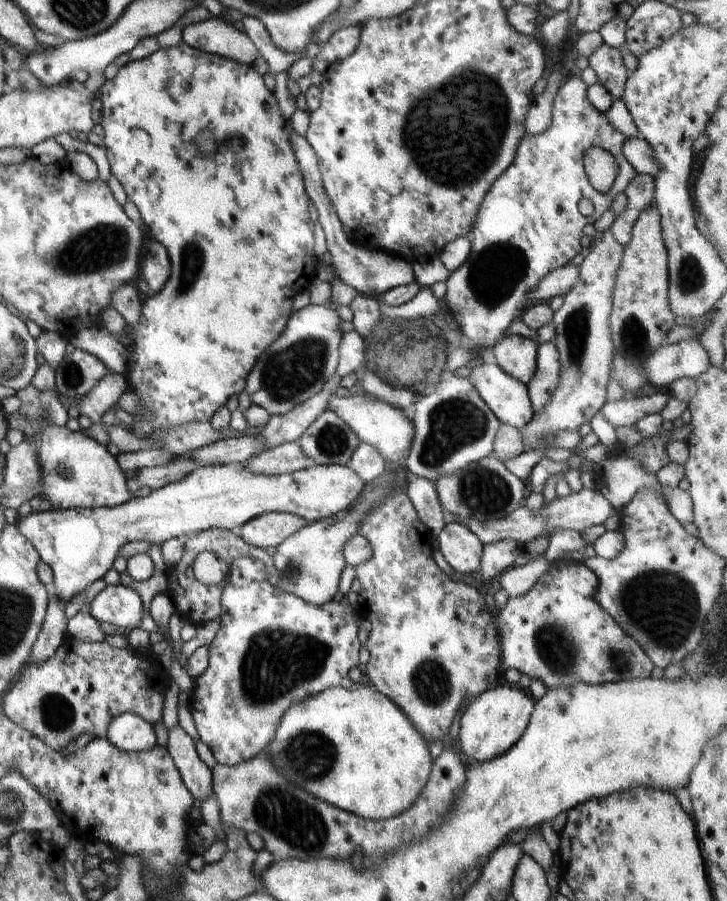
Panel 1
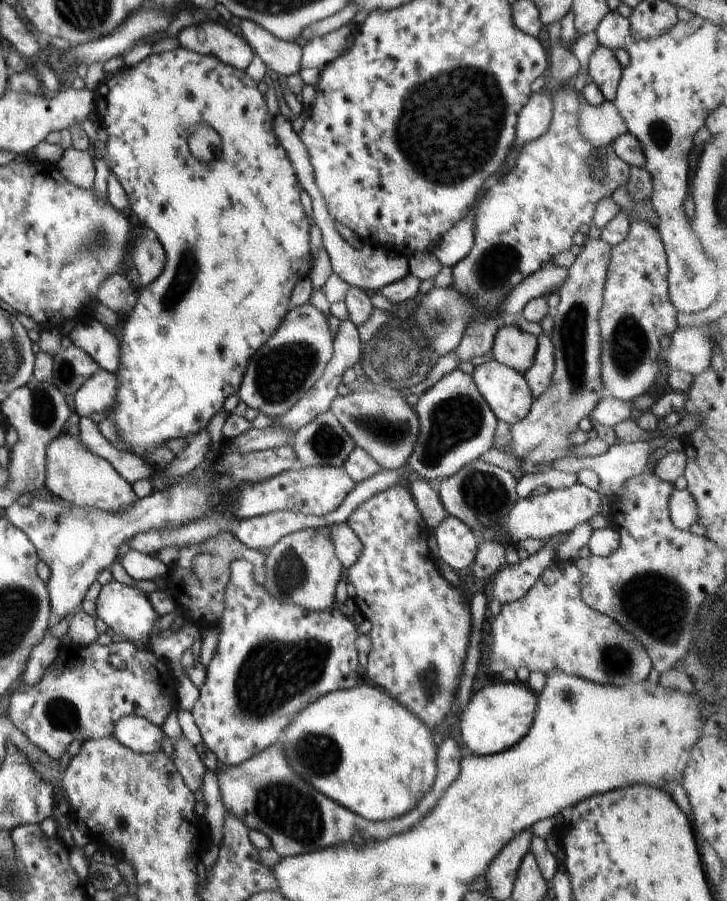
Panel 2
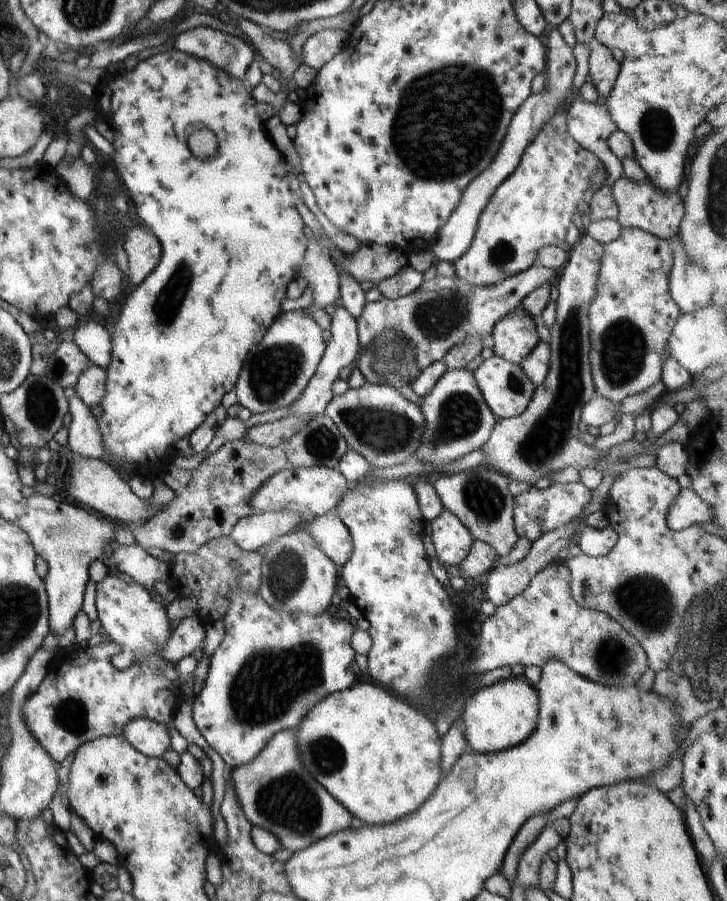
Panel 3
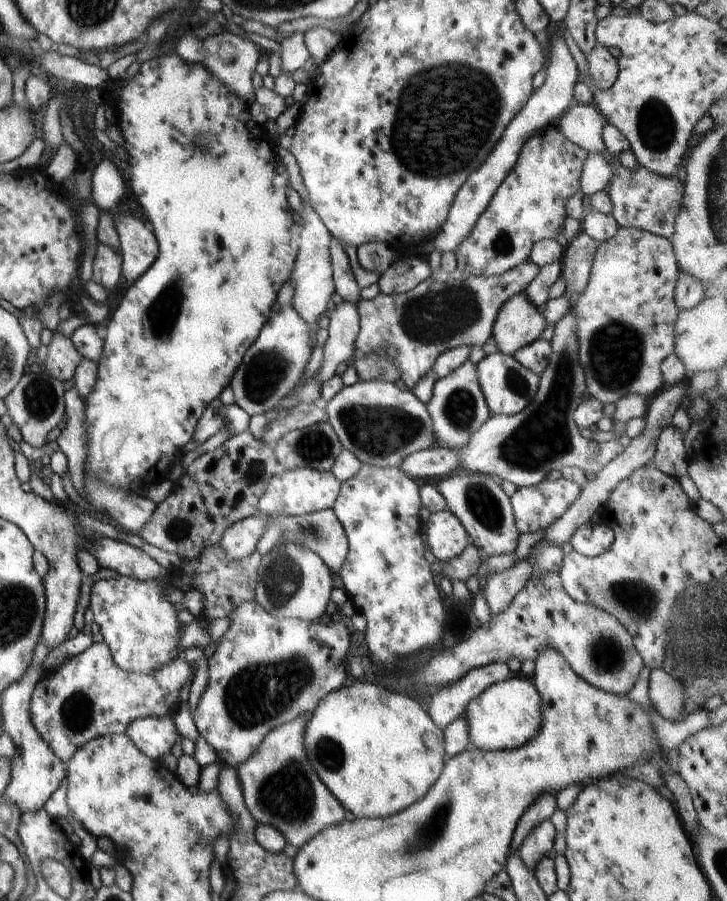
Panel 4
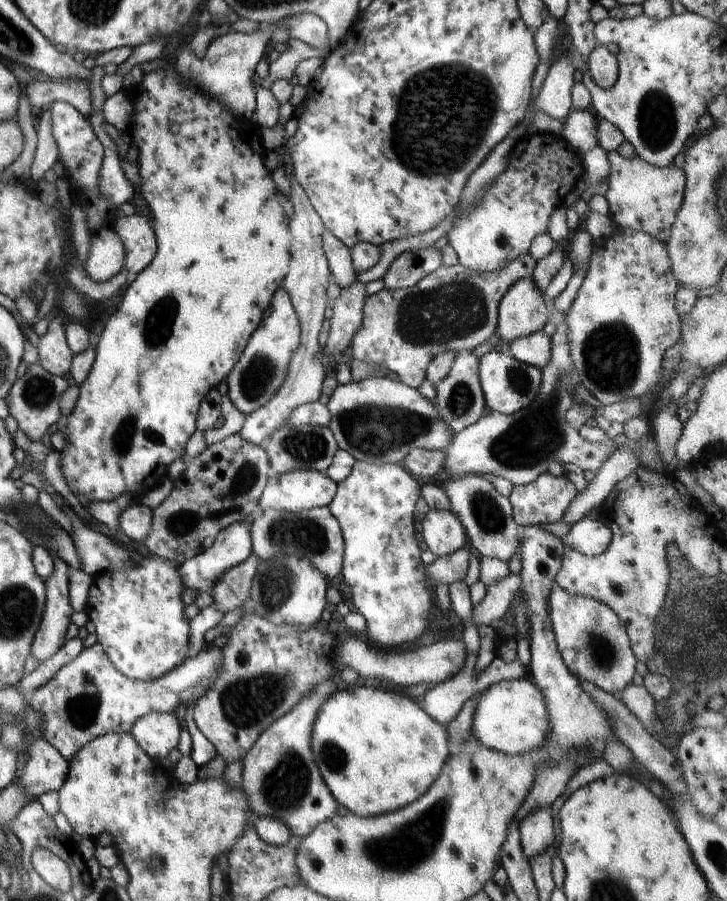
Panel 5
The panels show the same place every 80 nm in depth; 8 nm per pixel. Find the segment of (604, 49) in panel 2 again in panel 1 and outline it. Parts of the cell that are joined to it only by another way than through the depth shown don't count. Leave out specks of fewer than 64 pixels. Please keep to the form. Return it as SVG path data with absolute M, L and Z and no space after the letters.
M604 43L588 57L589 66L598 76L598 84L612 95L613 100L623 96L624 87L629 77L624 65L620 47Z

